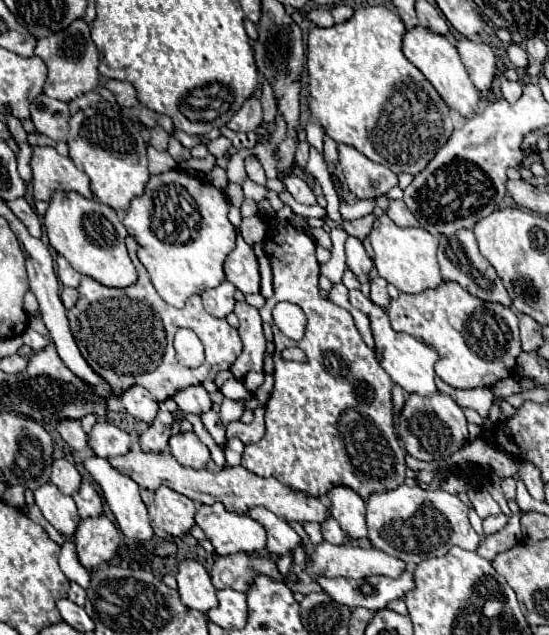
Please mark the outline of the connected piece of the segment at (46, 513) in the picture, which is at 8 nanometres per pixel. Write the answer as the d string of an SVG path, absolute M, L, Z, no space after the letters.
M43 483L39 489L33 491L33 495L43 517L65 537L71 537L81 521L73 497L63 495L53 483Z

